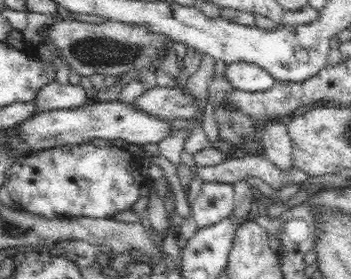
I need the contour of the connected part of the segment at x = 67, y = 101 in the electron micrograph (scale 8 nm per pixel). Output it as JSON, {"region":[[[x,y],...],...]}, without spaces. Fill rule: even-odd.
{"region":[[[50,79],[37,89],[32,102],[35,105],[35,113],[45,113],[51,110],[79,108],[85,106],[87,99],[89,98],[79,84],[62,84],[57,79]]]}

